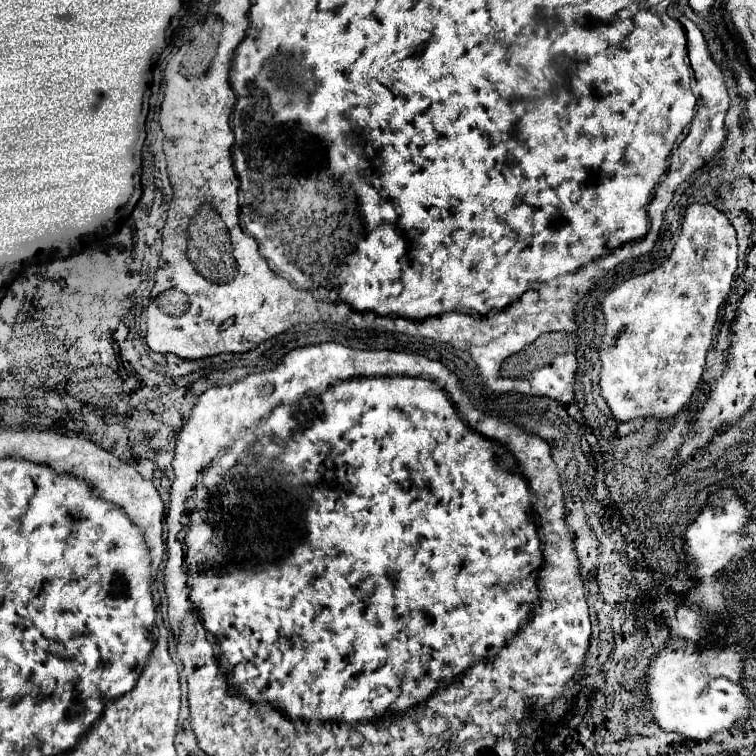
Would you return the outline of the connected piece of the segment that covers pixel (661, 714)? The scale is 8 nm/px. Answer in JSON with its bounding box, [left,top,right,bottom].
[646,636,752,740]

